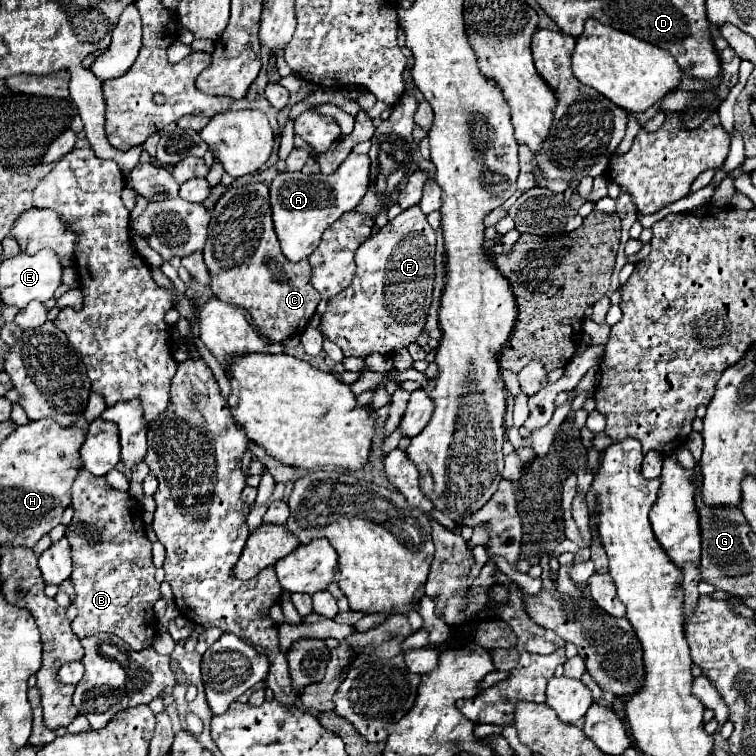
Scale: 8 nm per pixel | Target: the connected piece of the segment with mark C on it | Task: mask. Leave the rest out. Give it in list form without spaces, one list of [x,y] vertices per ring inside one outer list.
[[[232,183],[228,191],[222,195],[222,199],[216,203],[216,207],[212,209],[212,223],[208,227],[208,243],[204,247],[204,261],[210,273],[212,293],[224,303],[242,305],[266,337],[284,341],[304,331],[304,327],[308,325],[322,297],[310,283],[312,279],[310,263],[306,259],[292,263],[282,255],[278,237],[274,233],[272,209],[268,199],[270,195],[264,183],[246,183],[246,185]]]

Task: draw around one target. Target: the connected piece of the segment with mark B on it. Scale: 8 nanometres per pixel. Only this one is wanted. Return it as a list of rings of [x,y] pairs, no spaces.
[[[82,469],[72,485],[72,507],[74,519],[66,527],[66,539],[72,547],[74,561],[70,581],[78,593],[74,599],[74,605],[78,607],[78,617],[72,621],[74,633],[80,639],[96,633],[112,633],[126,641],[134,651],[150,647],[156,637],[154,603],[160,599],[160,585],[154,579],[156,567],[152,563],[152,543],[146,537],[144,521],[138,511],[138,499],[130,493],[116,491],[104,477],[96,477]]]

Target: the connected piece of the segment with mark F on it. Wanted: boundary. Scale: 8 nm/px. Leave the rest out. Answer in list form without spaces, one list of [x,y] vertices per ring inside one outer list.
[[[420,205],[402,211],[396,219],[388,221],[378,233],[370,235],[356,249],[356,273],[344,291],[328,301],[328,309],[322,315],[320,331],[326,339],[336,343],[346,357],[366,357],[374,351],[382,355],[394,355],[400,347],[408,347],[424,331],[424,323],[430,309],[430,297],[434,287],[434,247],[436,231],[428,225]]]

